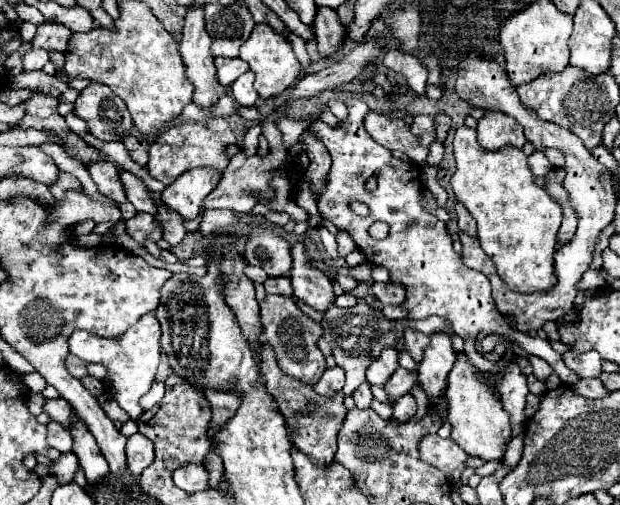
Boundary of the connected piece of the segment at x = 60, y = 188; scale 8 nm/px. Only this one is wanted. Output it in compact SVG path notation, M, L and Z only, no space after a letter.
M61 172L59 178L57 178L57 182L53 182L53 186L49 186L49 190L51 190L51 194L53 194L55 198L61 198L65 190L71 190L71 188L77 190L79 186L81 186L81 184L79 184L79 180L77 180L75 176L71 176L71 174L67 174L67 172Z

